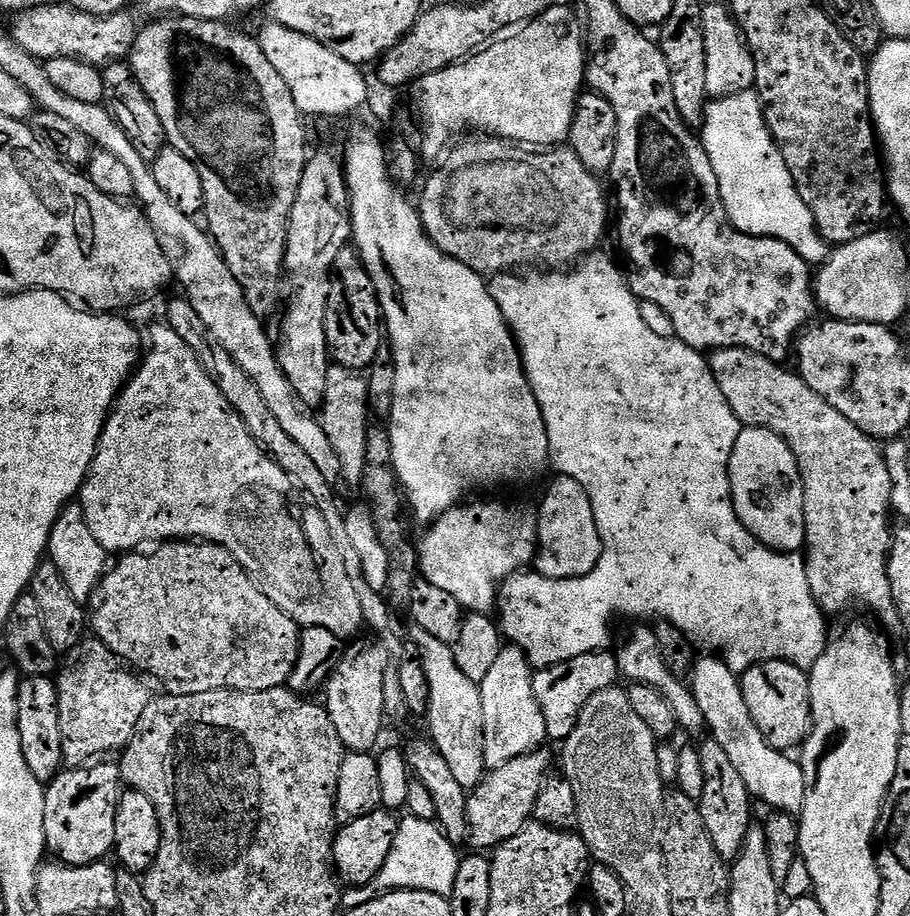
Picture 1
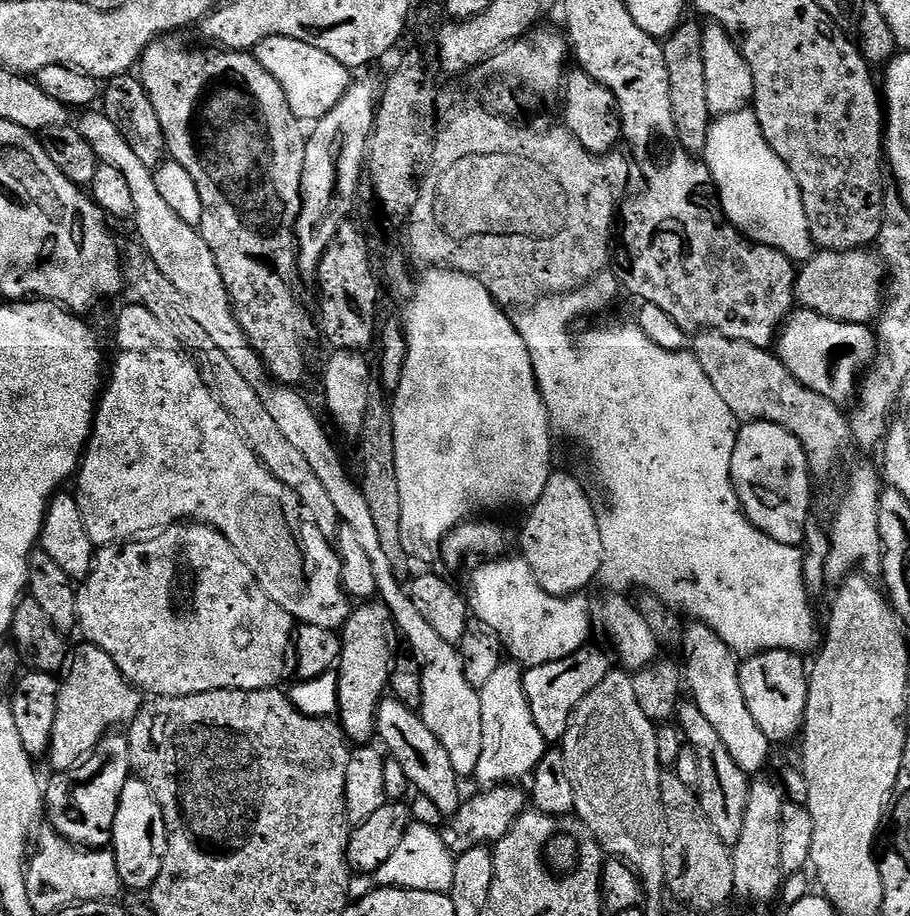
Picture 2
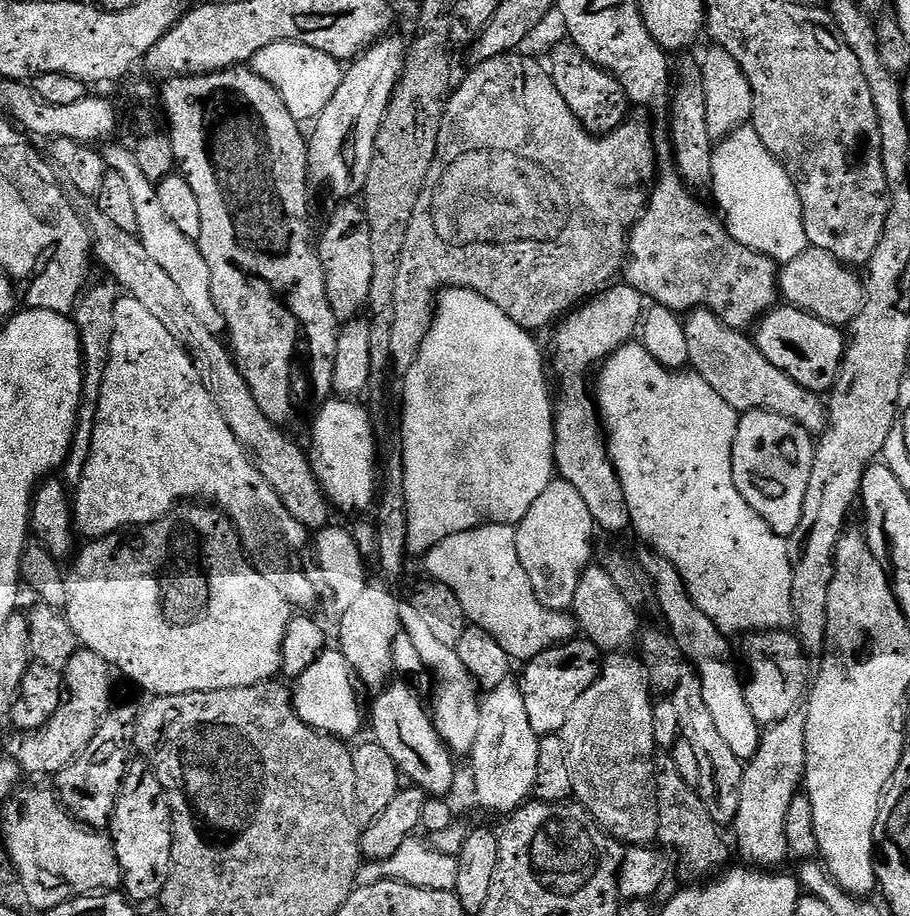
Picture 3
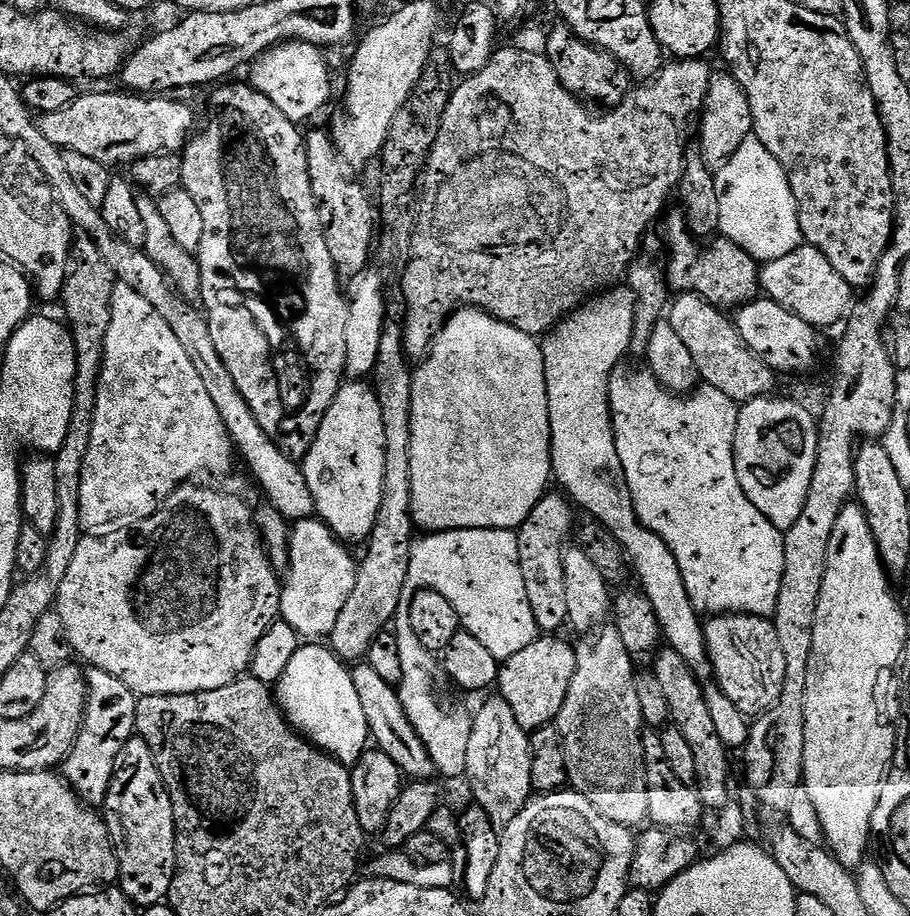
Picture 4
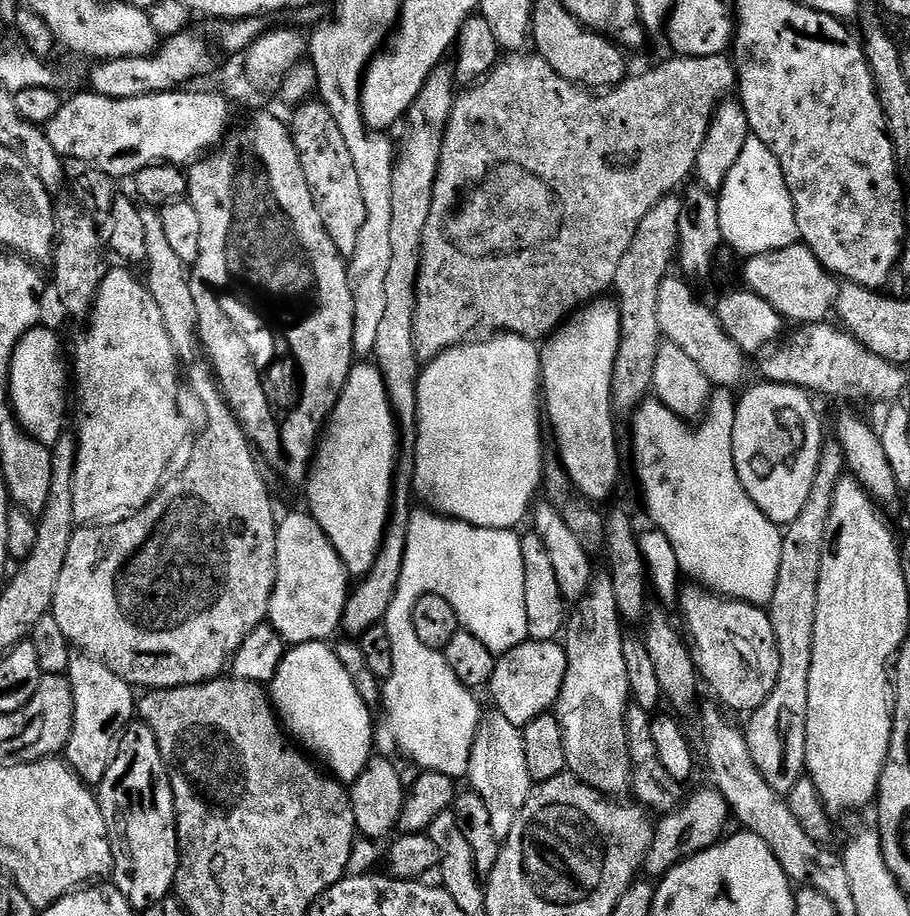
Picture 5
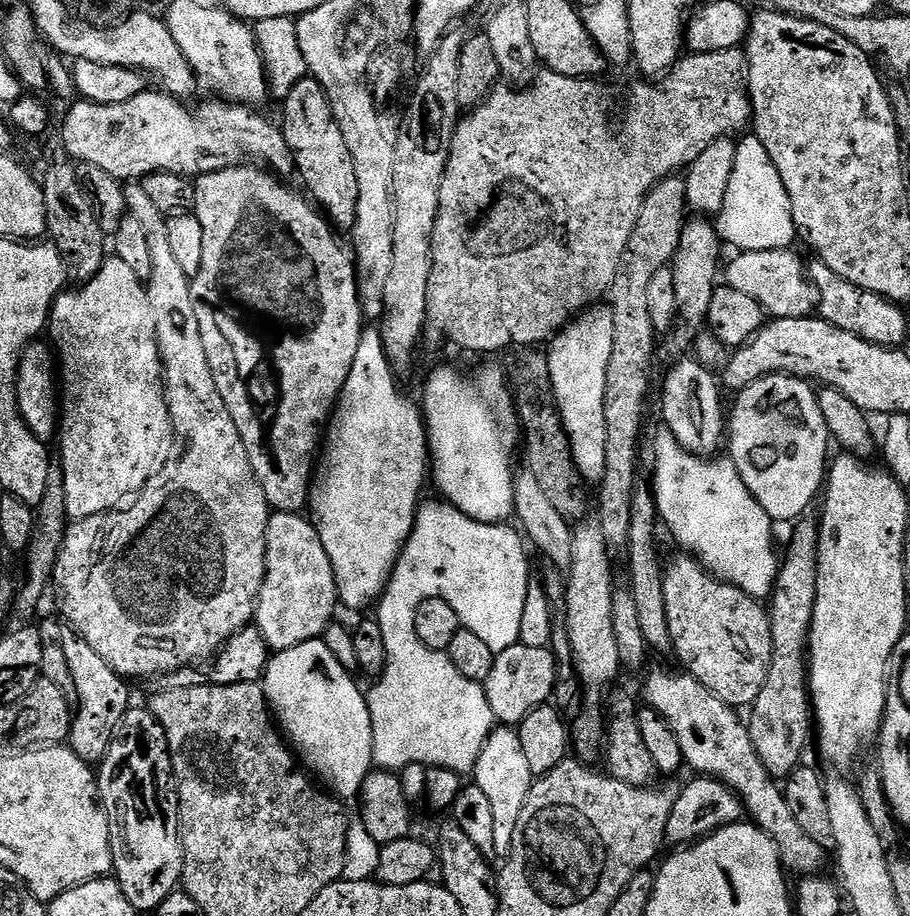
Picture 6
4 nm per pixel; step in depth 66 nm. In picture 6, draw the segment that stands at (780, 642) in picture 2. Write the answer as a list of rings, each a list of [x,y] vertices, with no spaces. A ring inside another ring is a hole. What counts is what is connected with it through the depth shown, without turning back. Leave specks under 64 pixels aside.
[[[660,430],[652,440],[652,456],[656,459],[656,510],[659,519],[672,531],[672,536],[681,544],[683,551],[695,556],[713,576],[741,588],[755,600],[763,601],[771,597],[772,588],[776,585],[776,576],[780,572],[778,548],[772,541],[774,522],[758,506],[754,494],[746,490],[746,482],[738,474],[730,458],[705,458],[688,452],[675,440],[672,432]]]

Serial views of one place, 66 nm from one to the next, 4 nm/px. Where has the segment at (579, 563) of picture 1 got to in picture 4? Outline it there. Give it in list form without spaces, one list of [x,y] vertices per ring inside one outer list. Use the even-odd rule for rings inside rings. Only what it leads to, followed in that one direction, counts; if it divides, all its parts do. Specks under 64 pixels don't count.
[[[560,492],[547,493],[538,506],[527,516],[526,522],[517,529],[518,558],[522,567],[526,594],[535,621],[543,633],[552,634],[562,624],[567,623],[568,605],[566,601],[565,572],[563,570],[564,550],[576,524],[571,501]]]

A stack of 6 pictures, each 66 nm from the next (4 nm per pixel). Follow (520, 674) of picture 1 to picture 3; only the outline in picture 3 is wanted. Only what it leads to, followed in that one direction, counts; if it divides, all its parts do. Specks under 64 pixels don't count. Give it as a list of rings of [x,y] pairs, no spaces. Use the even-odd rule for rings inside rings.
[[[515,683],[500,684],[487,693],[479,705],[481,717],[478,736],[470,755],[472,780],[476,783],[476,800],[492,812],[511,814],[533,795],[538,778],[540,737],[534,730],[530,730],[526,706]]]

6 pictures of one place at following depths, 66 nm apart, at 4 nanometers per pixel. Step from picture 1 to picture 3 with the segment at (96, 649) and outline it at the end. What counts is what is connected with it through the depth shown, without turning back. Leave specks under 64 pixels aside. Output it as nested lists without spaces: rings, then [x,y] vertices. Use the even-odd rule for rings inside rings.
[[[78,650],[62,669],[62,699],[56,705],[50,722],[42,730],[27,733],[24,740],[12,744],[11,759],[20,765],[21,773],[55,777],[67,764],[73,764],[99,730],[109,708],[113,707],[112,676],[108,664],[93,652]]]

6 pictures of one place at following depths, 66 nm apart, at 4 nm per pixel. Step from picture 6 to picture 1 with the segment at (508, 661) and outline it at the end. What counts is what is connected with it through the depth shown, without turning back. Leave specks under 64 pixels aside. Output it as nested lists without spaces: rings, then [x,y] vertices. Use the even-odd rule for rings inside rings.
[[[608,650],[582,654],[582,658],[570,658],[570,662],[551,664],[549,668],[539,669],[533,675],[532,685],[534,698],[538,698],[538,706],[542,710],[542,718],[546,718],[548,740],[567,740],[586,702],[590,702],[594,694],[613,687],[621,676],[617,657]]]

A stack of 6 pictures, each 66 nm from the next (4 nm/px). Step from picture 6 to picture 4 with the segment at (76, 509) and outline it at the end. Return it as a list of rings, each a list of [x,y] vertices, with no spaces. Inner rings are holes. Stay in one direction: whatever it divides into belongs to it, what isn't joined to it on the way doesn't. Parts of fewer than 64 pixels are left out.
[[[117,283],[112,295],[112,309],[110,310],[110,330],[106,330],[106,346],[104,347],[104,361],[98,378],[98,402],[94,406],[94,430],[90,430],[90,450],[86,450],[86,462],[82,462],[82,494],[78,498],[80,511],[80,526],[84,530],[104,530],[117,522],[135,522],[144,520],[163,505],[164,500],[181,484],[191,481],[195,472],[224,472],[234,460],[234,445],[228,436],[226,426],[222,422],[222,414],[218,414],[218,406],[206,391],[206,385],[194,370],[194,362],[190,362],[186,350],[182,350],[182,342],[178,342],[174,330],[166,326],[162,314],[138,294],[138,290],[130,290],[130,286]]]

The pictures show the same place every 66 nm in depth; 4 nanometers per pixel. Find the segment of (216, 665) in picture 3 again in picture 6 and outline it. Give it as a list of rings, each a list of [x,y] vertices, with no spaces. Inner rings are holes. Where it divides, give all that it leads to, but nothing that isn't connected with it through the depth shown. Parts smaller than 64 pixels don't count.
[[[238,456],[238,466],[232,466],[232,480],[176,480],[170,472],[161,467],[148,479],[147,484],[140,489],[131,504],[132,506],[127,505],[125,508],[104,512],[100,516],[91,516],[85,520],[69,523],[50,584],[54,592],[56,588],[56,604],[61,612],[59,615],[66,624],[68,619],[67,627],[85,639],[91,649],[100,654],[103,661],[112,667],[117,675],[125,678],[164,676],[167,672],[176,672],[179,668],[194,663],[195,660],[204,660],[207,656],[215,657],[232,636],[253,623],[256,602],[267,572],[267,526],[272,509],[250,466],[248,456]]]

